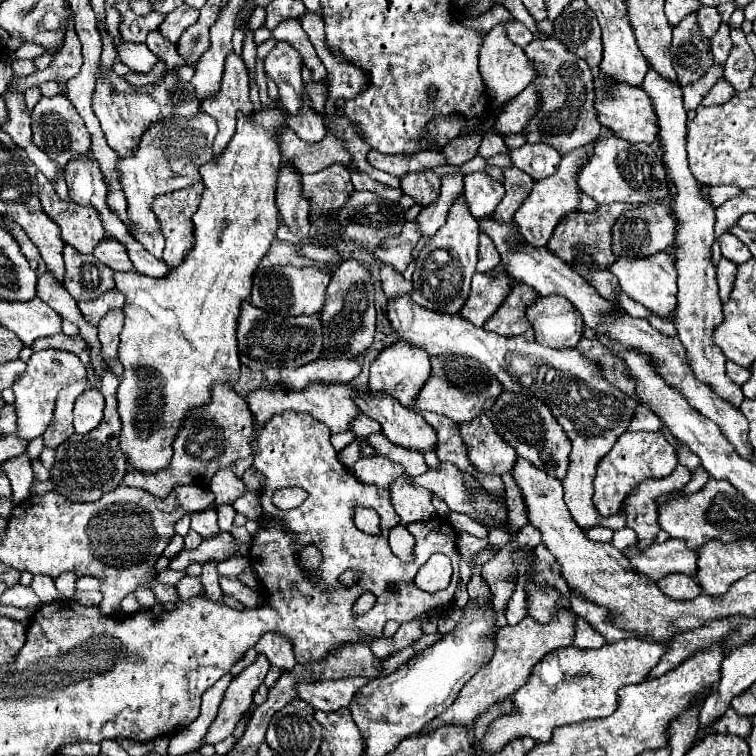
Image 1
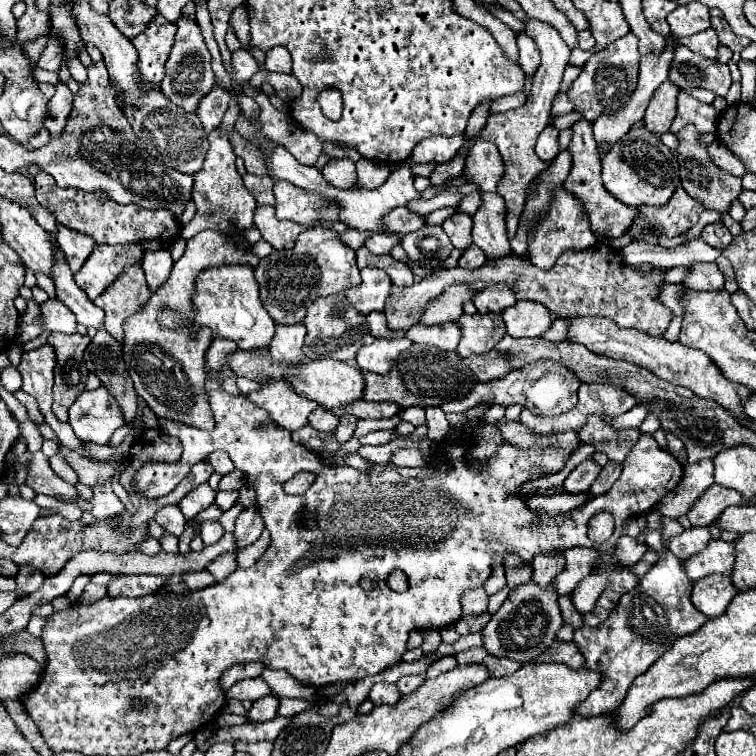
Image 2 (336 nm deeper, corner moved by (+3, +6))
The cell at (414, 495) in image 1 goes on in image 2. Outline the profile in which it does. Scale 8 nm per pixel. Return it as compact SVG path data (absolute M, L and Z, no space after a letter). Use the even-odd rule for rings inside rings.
M512 565L512 569L506 569L506 579L508 579L508 587L516 589L518 585L528 583L532 577L532 567L526 565Z

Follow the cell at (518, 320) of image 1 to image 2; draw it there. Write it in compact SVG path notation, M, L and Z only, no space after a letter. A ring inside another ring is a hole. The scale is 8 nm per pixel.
M462 315L458 321L462 329L462 339L456 347L460 357L470 357L472 353L488 353L506 333L500 315Z

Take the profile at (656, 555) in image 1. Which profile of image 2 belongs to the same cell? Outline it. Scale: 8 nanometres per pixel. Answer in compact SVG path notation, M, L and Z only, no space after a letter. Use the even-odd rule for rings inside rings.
M720 539L720 541L710 541L710 545L702 553L688 557L688 561L684 561L682 565L688 577L692 581L698 581L712 573L730 575L734 571L734 561L736 561L734 543L726 543Z

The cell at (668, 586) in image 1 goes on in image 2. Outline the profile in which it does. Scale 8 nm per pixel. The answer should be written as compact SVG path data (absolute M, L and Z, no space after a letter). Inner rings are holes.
M712 575L696 581L692 591L692 603L706 617L720 617L726 613L732 597L738 593L730 575Z

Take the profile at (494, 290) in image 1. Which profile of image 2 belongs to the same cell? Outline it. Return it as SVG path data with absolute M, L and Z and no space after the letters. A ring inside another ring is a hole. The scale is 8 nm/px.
M444 323L444 325L412 325L406 333L406 337L412 343L430 345L440 351L454 351L460 341L460 327L456 323Z

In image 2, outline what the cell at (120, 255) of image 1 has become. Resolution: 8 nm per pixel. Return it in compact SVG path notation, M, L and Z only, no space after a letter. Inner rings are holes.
M158 249L158 251L146 251L144 253L142 269L146 273L146 281L148 281L148 287L152 291L156 291L162 283L168 281L172 265L174 265L174 261L172 261L168 249Z

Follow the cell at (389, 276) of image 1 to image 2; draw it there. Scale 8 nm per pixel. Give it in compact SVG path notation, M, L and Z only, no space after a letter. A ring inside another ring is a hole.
M370 313L366 317L368 321L368 327L370 327L370 333L374 337L386 337L386 339L392 339L392 337L404 337L404 333L390 333L390 327L386 323L386 317L384 313Z

